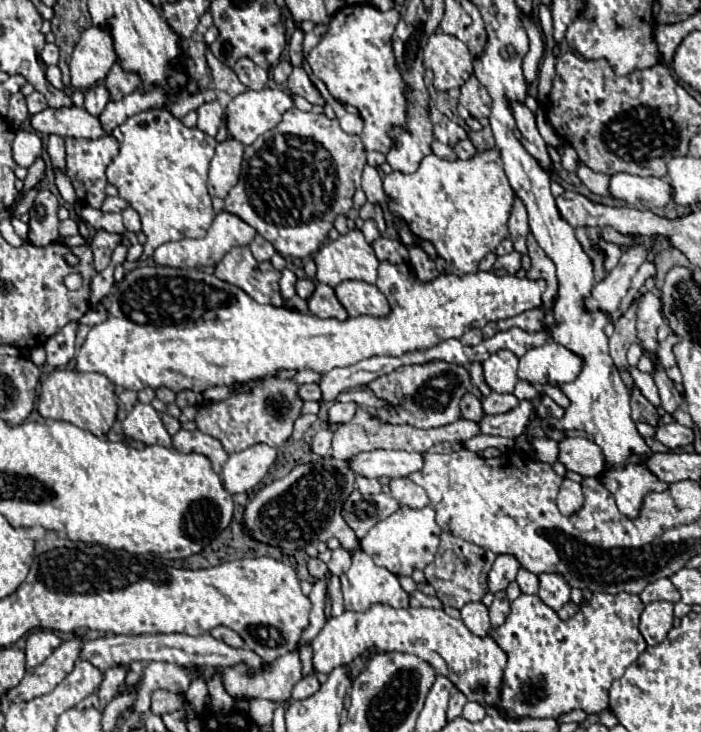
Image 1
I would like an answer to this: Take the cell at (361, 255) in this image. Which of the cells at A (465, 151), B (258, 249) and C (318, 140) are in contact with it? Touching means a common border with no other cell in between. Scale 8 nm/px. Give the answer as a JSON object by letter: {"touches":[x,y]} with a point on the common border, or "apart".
{"A":"apart","B":"apart","C":{"touches":[320,248]}}

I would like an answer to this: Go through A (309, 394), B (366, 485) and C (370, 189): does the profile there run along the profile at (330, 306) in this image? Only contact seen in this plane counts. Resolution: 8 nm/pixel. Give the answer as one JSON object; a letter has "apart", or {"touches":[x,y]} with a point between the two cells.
{"A":"apart","B":"apart","C":"apart"}

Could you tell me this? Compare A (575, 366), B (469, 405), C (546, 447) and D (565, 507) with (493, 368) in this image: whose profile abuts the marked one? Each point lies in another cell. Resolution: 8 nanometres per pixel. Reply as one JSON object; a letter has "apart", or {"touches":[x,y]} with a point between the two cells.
{"A":{"touches":[517,369]},"B":"apart","C":"apart","D":"apart"}

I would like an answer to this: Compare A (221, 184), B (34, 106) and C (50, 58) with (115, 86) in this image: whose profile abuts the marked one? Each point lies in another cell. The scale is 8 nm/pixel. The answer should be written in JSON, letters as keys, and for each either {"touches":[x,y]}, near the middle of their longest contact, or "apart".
{"A":"apart","B":"apart","C":"apart"}

